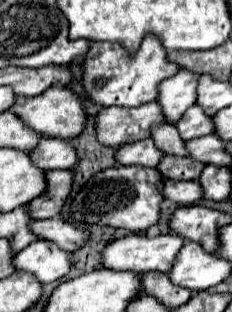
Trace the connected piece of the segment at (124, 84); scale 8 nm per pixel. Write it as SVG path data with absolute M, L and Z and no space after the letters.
M145 37L141 41L141 47L133 57L129 57L129 49L117 43L109 41L95 41L85 55L85 75L83 75L83 85L85 91L91 95L95 103L101 103L103 107L111 105L123 105L123 107L137 107L141 103L157 101L157 85L163 79L173 77L179 73L181 67L173 65L167 59L167 51L157 41L157 37Z

